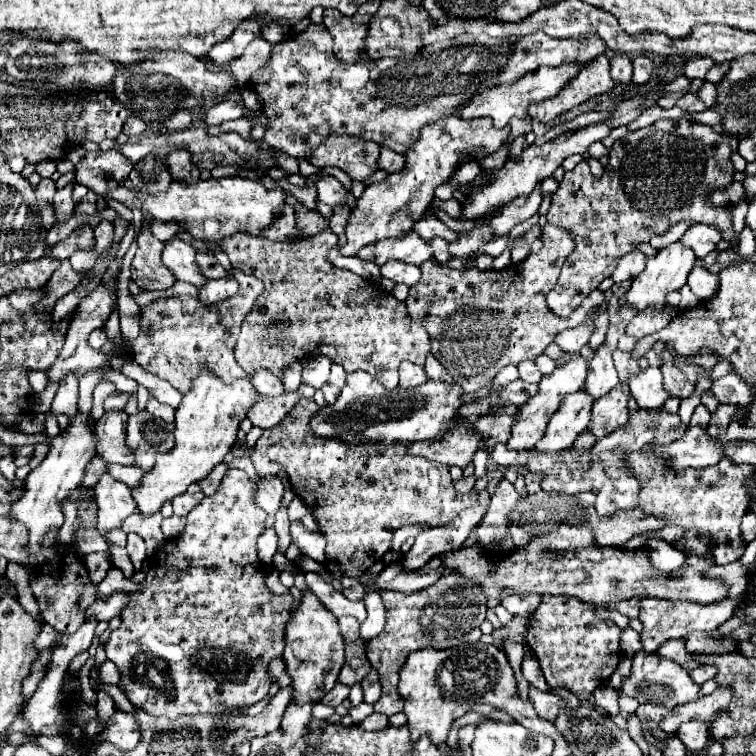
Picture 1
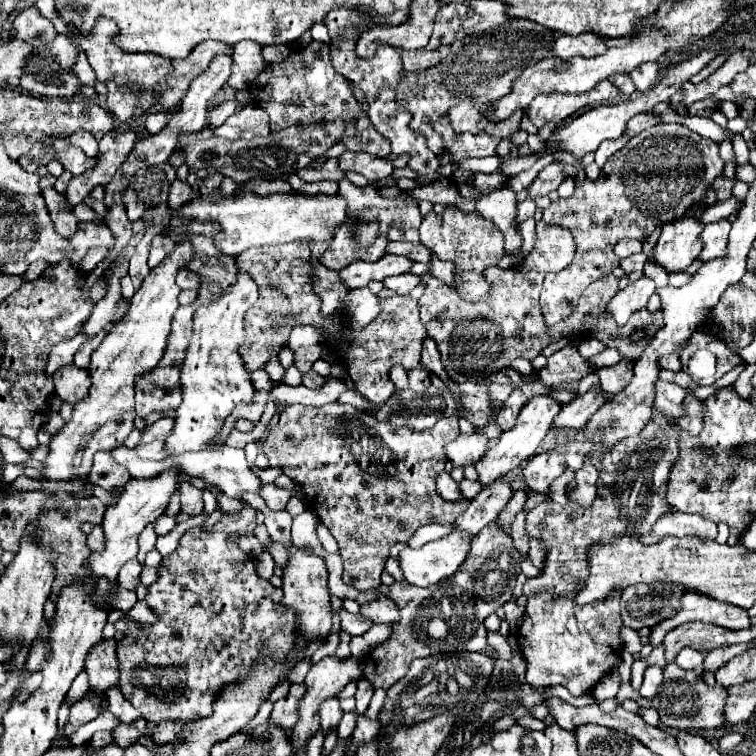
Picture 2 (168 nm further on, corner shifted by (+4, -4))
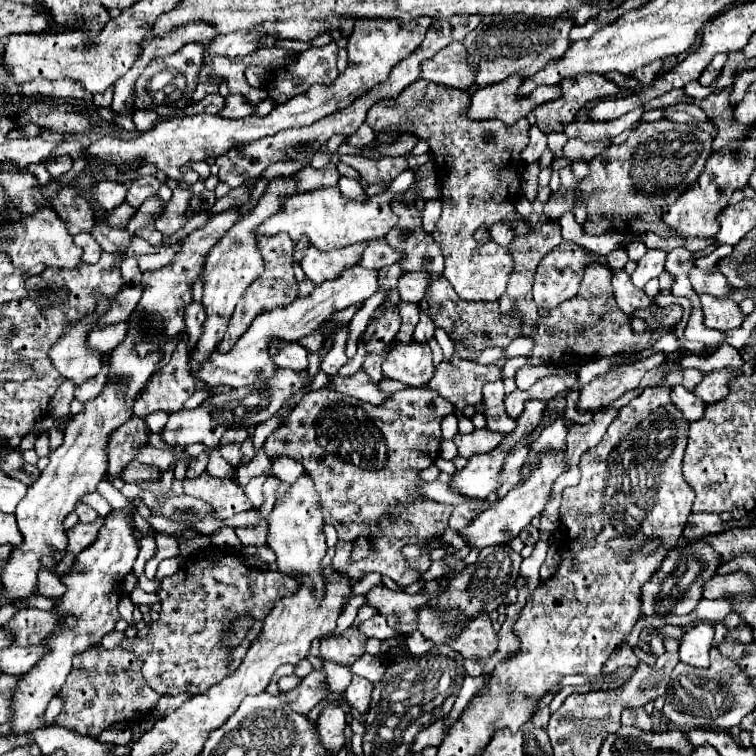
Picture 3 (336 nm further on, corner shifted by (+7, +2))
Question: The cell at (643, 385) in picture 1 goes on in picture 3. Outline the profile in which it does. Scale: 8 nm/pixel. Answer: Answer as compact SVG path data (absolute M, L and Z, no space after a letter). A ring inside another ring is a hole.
M683 385L671 387L671 399L681 409L681 413L685 415L687 421L697 421L703 417L705 403L699 397L695 397L691 391L687 391Z

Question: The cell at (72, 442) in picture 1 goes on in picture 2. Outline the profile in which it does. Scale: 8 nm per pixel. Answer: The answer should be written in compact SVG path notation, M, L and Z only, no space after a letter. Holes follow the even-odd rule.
M180 243L176 249L164 257L164 261L150 271L144 279L142 287L134 293L132 305L122 321L118 321L100 347L94 351L90 361L90 377L92 385L88 397L74 405L72 419L60 429L56 437L50 441L50 455L46 459L44 477L46 479L70 479L76 475L84 475L92 467L92 457L100 449L116 449L124 443L124 439L134 429L134 385L136 377L150 373L156 369L160 359L164 357L164 349L168 343L172 317L178 309L180 287L176 285L176 275L184 269L194 257L190 243ZM86 435L92 435L84 449L82 465L74 467L74 455L80 449L80 443Z

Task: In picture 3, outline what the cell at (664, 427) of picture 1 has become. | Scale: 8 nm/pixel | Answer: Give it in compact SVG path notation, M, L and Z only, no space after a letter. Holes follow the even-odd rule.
M715 369L693 389L693 393L701 399L705 399L707 405L715 403L729 391L727 381L731 377L735 377L737 373L743 373L743 371L741 369Z

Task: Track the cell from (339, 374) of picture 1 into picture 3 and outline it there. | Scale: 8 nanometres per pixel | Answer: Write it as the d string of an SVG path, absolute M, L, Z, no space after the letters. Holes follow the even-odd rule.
M277 343L275 349L275 363L279 367L287 367L295 373L305 373L307 371L307 349L301 347L299 343Z

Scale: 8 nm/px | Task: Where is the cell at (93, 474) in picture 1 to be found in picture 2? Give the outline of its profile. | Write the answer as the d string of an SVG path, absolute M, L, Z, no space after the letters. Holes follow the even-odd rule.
M98 451L94 455L94 465L88 477L94 485L100 485L110 493L122 493L124 485L130 481L130 473L112 459L110 451Z

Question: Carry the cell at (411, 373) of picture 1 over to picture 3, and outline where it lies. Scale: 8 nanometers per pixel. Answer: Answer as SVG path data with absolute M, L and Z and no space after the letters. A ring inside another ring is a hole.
M427 343L395 345L383 359L383 375L409 387L423 387L433 377L433 359Z

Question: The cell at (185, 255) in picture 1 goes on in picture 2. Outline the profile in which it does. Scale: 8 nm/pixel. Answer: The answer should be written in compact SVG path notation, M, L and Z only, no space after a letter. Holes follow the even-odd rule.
M156 235L152 239L152 249L150 249L150 257L148 257L148 265L154 269L156 265L160 265L160 261L164 259L164 255L168 255L172 249L176 247L176 243L170 237L164 235Z

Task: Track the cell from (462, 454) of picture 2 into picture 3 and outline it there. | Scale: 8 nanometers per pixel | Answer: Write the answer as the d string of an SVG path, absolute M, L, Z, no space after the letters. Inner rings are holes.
M475 429L469 435L455 435L455 445L459 449L459 457L469 459L471 455L479 455L479 453L489 453L491 449L495 449L503 439L503 433L493 433L489 429Z

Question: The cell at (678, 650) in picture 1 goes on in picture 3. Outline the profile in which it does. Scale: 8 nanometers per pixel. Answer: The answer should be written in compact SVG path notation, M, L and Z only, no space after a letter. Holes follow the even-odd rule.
M709 623L693 625L681 639L679 645L679 659L681 663L693 667L709 667L709 649L713 641L715 629Z

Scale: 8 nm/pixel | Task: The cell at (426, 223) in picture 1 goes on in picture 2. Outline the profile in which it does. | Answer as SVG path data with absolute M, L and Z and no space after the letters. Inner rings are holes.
M348 179L340 181L340 191L338 191L346 201L348 201L348 211L360 219L360 221L368 221L372 217L376 217L380 221L380 231L384 235L388 235L390 241L410 241L410 243L420 243L418 237L418 227L420 227L420 211L418 211L418 203L410 201L410 199L384 199L378 195L378 191L372 185L366 187L358 187L354 183L350 183Z

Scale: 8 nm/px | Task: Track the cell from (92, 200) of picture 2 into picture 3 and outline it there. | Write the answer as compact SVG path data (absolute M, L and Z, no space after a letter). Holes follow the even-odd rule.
M101 179L94 185L92 194L104 210L112 211L125 202L127 187L124 183Z

